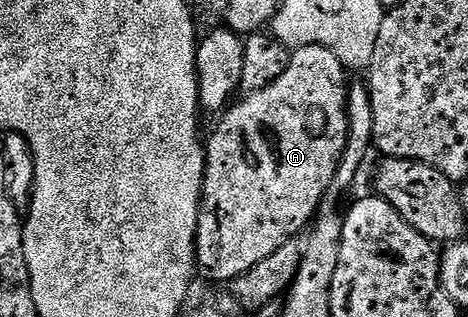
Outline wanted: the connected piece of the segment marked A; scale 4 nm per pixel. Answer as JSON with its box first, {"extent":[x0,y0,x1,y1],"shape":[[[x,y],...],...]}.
{"extent":[195,47,349,284],"shape":[[[298,47],[288,56],[283,73],[267,89],[259,93],[248,96],[236,107],[230,106],[228,110],[220,116],[217,128],[213,131],[209,143],[204,148],[205,153],[205,180],[201,186],[201,208],[197,218],[197,248],[195,267],[205,279],[210,279],[213,283],[232,284],[233,280],[239,278],[243,273],[247,273],[261,261],[267,261],[267,257],[274,255],[283,244],[296,240],[297,234],[301,230],[312,224],[316,214],[321,209],[321,202],[325,200],[325,195],[329,191],[329,186],[333,184],[333,178],[337,172],[337,166],[341,160],[341,155],[345,152],[345,142],[349,139],[349,120],[347,116],[347,82],[341,76],[343,72],[342,64],[338,63],[336,55],[331,51],[326,51],[323,47]]]}

